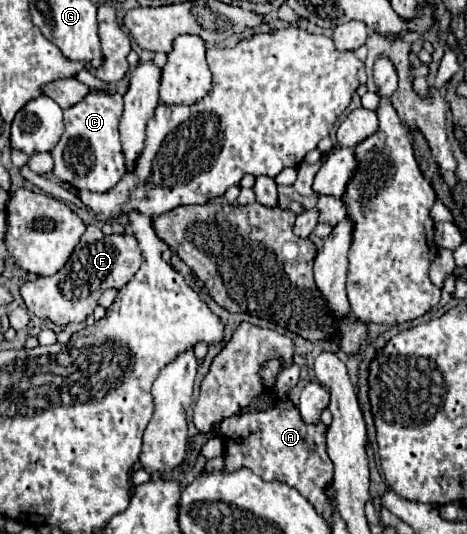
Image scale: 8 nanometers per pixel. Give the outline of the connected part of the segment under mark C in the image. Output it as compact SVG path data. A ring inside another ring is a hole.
M88 93L82 101L64 111L66 131L58 145L52 149L54 175L70 183L78 191L106 193L124 175L124 155L120 147L118 123L122 117L122 95Z

